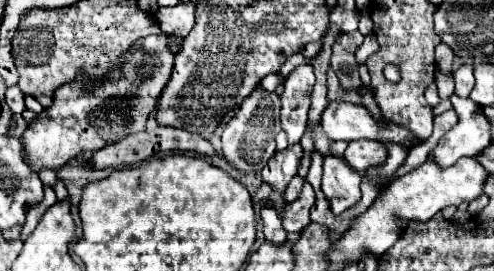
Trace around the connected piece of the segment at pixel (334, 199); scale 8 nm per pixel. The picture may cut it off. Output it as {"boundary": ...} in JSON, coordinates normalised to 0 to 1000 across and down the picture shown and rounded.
{"boundary":[[[656,579],[656,727],[676,793],[696,786],[729,734],[729,646],[680,579]]]}

